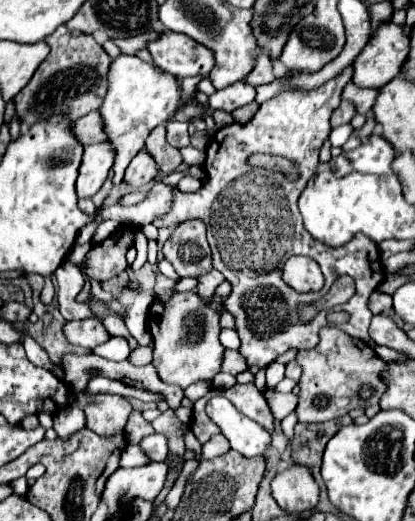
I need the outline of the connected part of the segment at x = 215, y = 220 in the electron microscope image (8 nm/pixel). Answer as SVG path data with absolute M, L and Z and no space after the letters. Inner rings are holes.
M349 65L337 77L311 91L287 87L273 99L265 101L247 123L233 123L219 129L209 139L207 159L203 163L209 177L207 183L197 193L181 193L175 189L173 209L155 221L157 227L169 227L181 223L181 217L189 217L201 219L207 225L207 241L213 251L213 267L221 271L233 285L231 295L225 299L225 309L237 319L237 333L241 339L239 351L247 359L249 371L253 373L273 363L289 349L301 351L313 349L317 345L317 331L327 325L329 311L317 313L317 317L307 325L299 325L297 305L313 303L323 297L339 275L351 275L357 283L357 293L345 305L333 307L333 311L349 313L349 321L341 323L339 327L355 339L369 341L367 329L371 323L371 311L367 307L367 299L385 277L377 253L377 243L359 235L353 237L349 245L331 249L307 233L297 209L299 193L313 177L319 163L319 151L331 133L329 117L339 105L341 89L351 81L351 75L353 67ZM253 153L269 153L291 159L297 163L301 177L297 181L289 181L279 171L249 167L247 157ZM293 255L305 255L317 261L325 275L325 285L321 291L299 295L281 281L283 263Z

